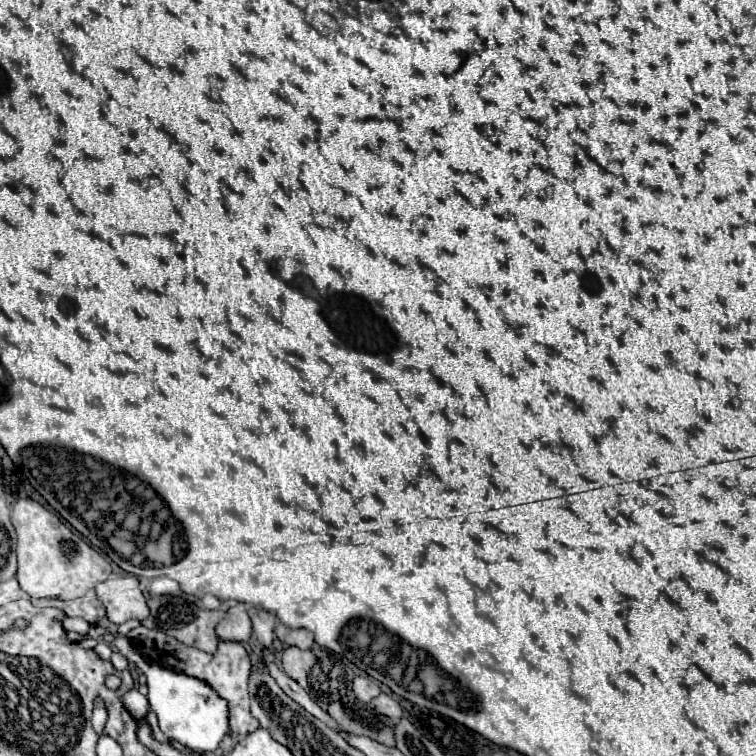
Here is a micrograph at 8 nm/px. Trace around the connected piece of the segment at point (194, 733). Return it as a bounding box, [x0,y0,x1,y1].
[113,636,231,754]

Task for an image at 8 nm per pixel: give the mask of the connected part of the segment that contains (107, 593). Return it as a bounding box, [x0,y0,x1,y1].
[95,576,149,624]

